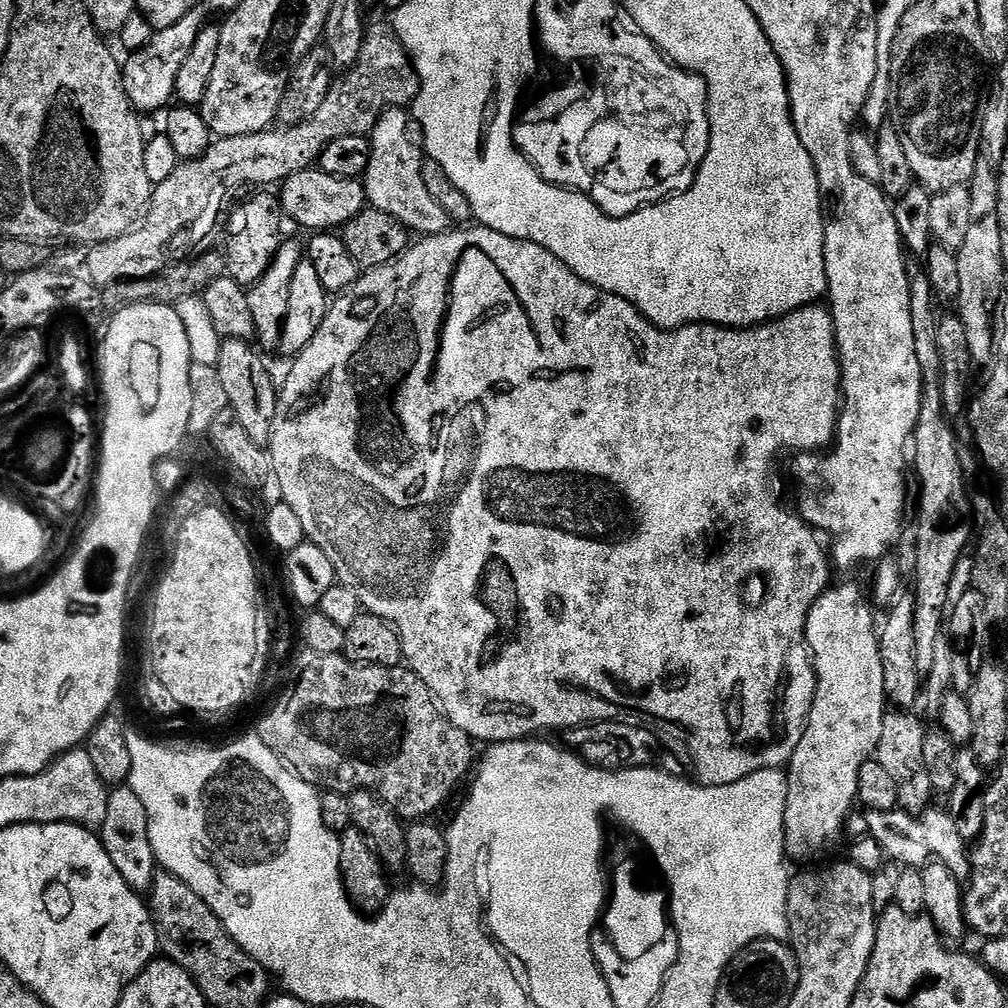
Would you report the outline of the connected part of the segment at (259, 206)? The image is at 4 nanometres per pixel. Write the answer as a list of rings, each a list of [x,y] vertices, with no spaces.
[[[260,190],[232,212],[228,220],[228,248],[226,247],[226,274],[246,290],[258,283],[266,272],[274,254],[280,249],[280,220],[282,213],[279,199],[271,191]]]

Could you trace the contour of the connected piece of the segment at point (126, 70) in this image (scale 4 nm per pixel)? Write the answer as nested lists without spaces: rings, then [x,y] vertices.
[[[192,8],[179,22],[174,22],[174,26],[153,31],[148,43],[133,51],[128,61],[123,61],[124,89],[137,113],[160,114],[173,103],[178,70],[194,45],[194,40],[206,25],[202,8]]]

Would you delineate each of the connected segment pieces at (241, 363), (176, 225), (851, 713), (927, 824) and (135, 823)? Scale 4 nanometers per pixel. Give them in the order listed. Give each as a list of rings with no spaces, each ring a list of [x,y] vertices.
[[[238,338],[221,339],[218,362],[215,367],[228,396],[229,407],[234,410],[239,422],[245,427],[246,434],[253,439],[254,444],[265,449],[271,445],[274,414],[277,413],[278,390],[263,358],[265,359],[249,341]]]
[[[391,23],[388,24],[372,24],[367,25],[364,33],[364,41],[362,42],[362,52],[358,54],[358,58],[353,62],[352,67],[347,69],[343,74],[337,75],[332,81],[330,90],[326,94],[326,102],[322,102],[322,106],[318,106],[318,110],[315,114],[310,114],[310,118],[306,118],[300,124],[289,124],[287,126],[273,126],[262,132],[255,132],[254,134],[242,134],[241,136],[222,136],[211,141],[208,149],[202,153],[199,159],[185,159],[179,166],[174,170],[174,174],[170,174],[170,178],[166,178],[166,182],[155,185],[152,190],[152,201],[148,204],[148,211],[144,213],[139,224],[136,225],[132,231],[122,234],[118,238],[113,240],[107,240],[101,244],[93,244],[87,250],[76,250],[80,252],[72,252],[69,256],[64,256],[58,264],[59,271],[71,272],[73,274],[83,273],[85,277],[93,285],[103,286],[108,283],[113,283],[115,280],[139,280],[145,276],[154,276],[158,272],[163,272],[165,268],[176,264],[179,260],[189,259],[201,247],[200,243],[207,238],[208,232],[204,228],[208,228],[212,224],[212,219],[216,216],[216,211],[220,208],[220,192],[224,192],[227,188],[240,188],[243,184],[260,184],[256,186],[272,186],[268,184],[279,185],[281,181],[284,181],[292,174],[296,174],[298,171],[306,170],[307,168],[313,167],[319,161],[321,154],[326,150],[328,144],[334,142],[338,138],[343,138],[347,135],[358,135],[367,137],[374,130],[374,126],[378,122],[378,118],[388,108],[402,108],[407,109],[416,101],[416,95],[420,92],[420,79],[416,73],[416,65],[412,63],[412,60],[408,57],[408,52],[402,46],[402,42],[398,38],[395,27]]]
[[[840,584],[829,587],[814,602],[814,606],[808,615],[808,621],[804,627],[804,642],[808,646],[812,669],[816,671],[816,696],[812,699],[812,709],[808,712],[808,723],[804,725],[804,733],[798,742],[798,750],[794,750],[791,760],[786,765],[788,777],[788,797],[786,798],[786,818],[784,819],[784,847],[787,855],[796,860],[808,860],[819,852],[824,852],[844,831],[844,823],[854,811],[858,794],[858,770],[867,760],[876,755],[876,747],[882,738],[882,722],[886,711],[886,697],[884,694],[884,679],[882,678],[882,662],[880,661],[880,638],[877,632],[877,621],[872,621],[872,608],[864,597],[864,592],[856,584]]]
[[[929,806],[925,812],[913,814],[903,810],[891,812],[868,812],[868,835],[882,846],[885,857],[905,869],[923,869],[929,861],[945,864],[949,870],[964,882],[972,875],[972,861],[969,845],[958,834],[954,821],[943,807]]]
[[[117,786],[109,791],[106,822],[98,830],[98,835],[104,844],[106,854],[110,854],[110,862],[114,862],[118,874],[126,878],[126,886],[130,886],[135,892],[147,893],[156,877],[158,865],[154,850],[150,846],[150,826],[146,818],[146,806],[142,806],[142,798],[134,794],[131,786]]]

